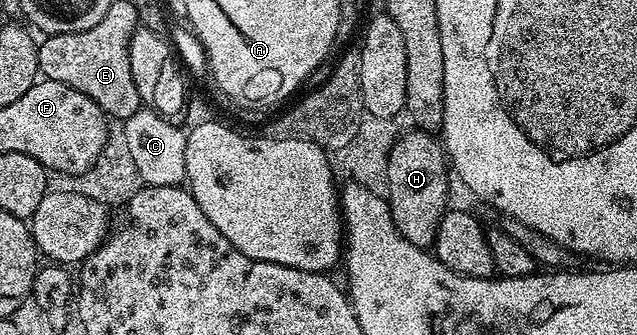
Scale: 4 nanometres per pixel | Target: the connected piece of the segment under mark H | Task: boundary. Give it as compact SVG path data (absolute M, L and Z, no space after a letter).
M402 131L390 152L386 172L387 199L399 234L407 238L407 242L429 250L436 245L437 231L447 211L445 203L449 200L451 168L442 141L434 133L412 131Z

